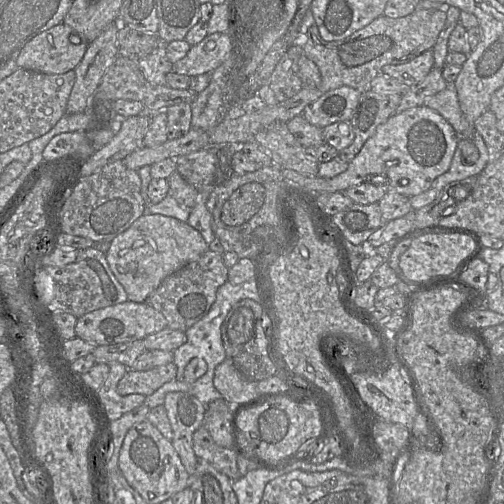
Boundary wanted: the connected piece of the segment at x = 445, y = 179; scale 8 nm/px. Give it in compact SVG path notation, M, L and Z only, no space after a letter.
M475 130L472 139L473 144L479 150L479 159L474 164L469 164L464 159L459 147L455 150L449 169L439 175L431 184L431 188L442 190L443 187L453 181L463 180L471 176L479 175L489 163L489 155L482 136Z

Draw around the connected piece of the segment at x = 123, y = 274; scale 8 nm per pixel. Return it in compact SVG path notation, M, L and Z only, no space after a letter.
M143 214L110 242L105 255L128 300L143 303L164 279L198 260L207 250L209 245L201 233L187 222L161 214Z

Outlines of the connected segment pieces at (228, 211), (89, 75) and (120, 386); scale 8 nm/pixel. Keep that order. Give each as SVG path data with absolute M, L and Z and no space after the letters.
M247 183L236 189L224 203L221 220L228 226L240 226L260 210L264 199L265 188L262 183Z
M112 23L89 43L81 62L74 69L76 78L67 102L66 114L83 112L93 104L93 95L102 77L118 56L119 24Z
M168 363L147 371L128 369L117 384L117 393L121 396L141 394L149 396L162 385L176 378L176 365Z

